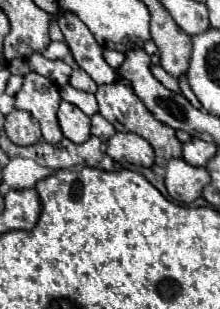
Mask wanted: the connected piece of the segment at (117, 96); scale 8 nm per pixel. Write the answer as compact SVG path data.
M119 78L115 80L113 84L101 84L95 92L97 96L97 102L99 102L99 114L109 122L113 124L113 128L117 132L133 132L141 138L145 138L153 150L155 150L155 164L165 168L167 162L171 158L181 158L181 142L177 140L175 136L175 130L169 128L167 124L161 124L143 104L143 100L139 96L135 96L133 92L133 86L129 84L129 80L125 78Z

